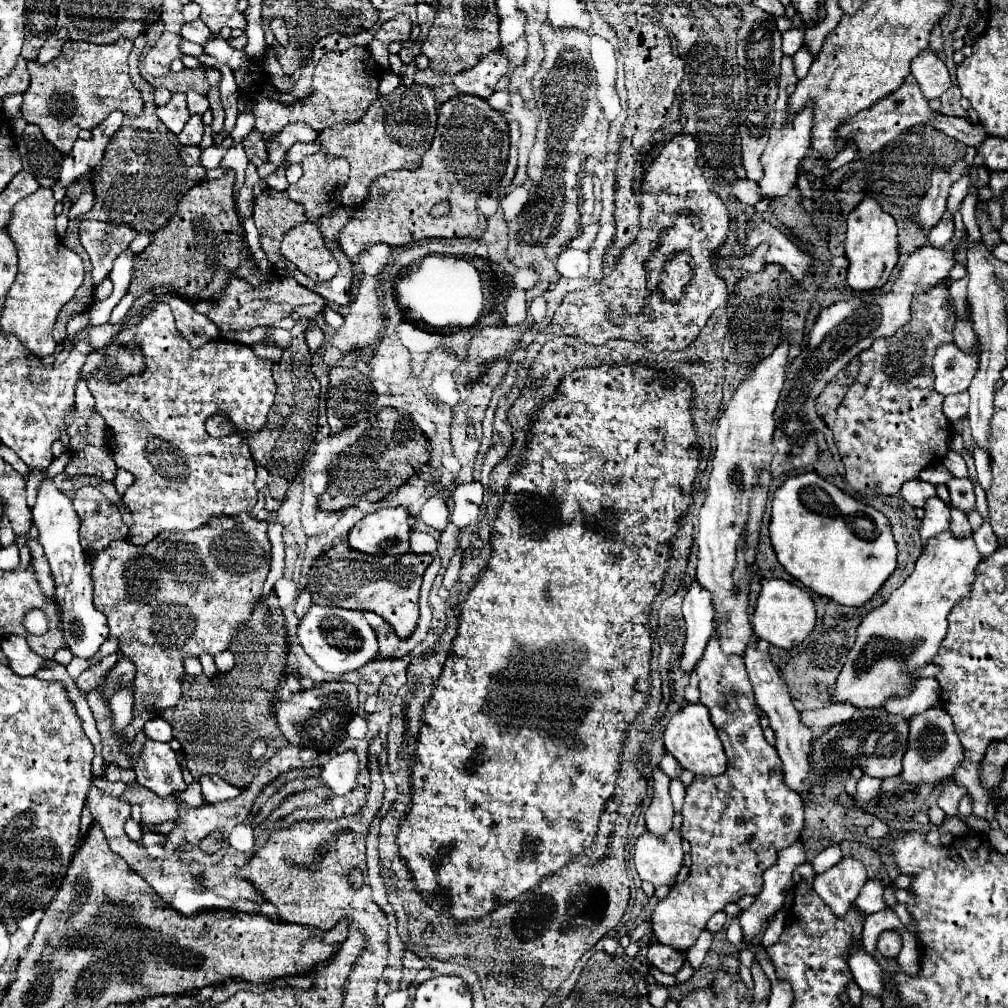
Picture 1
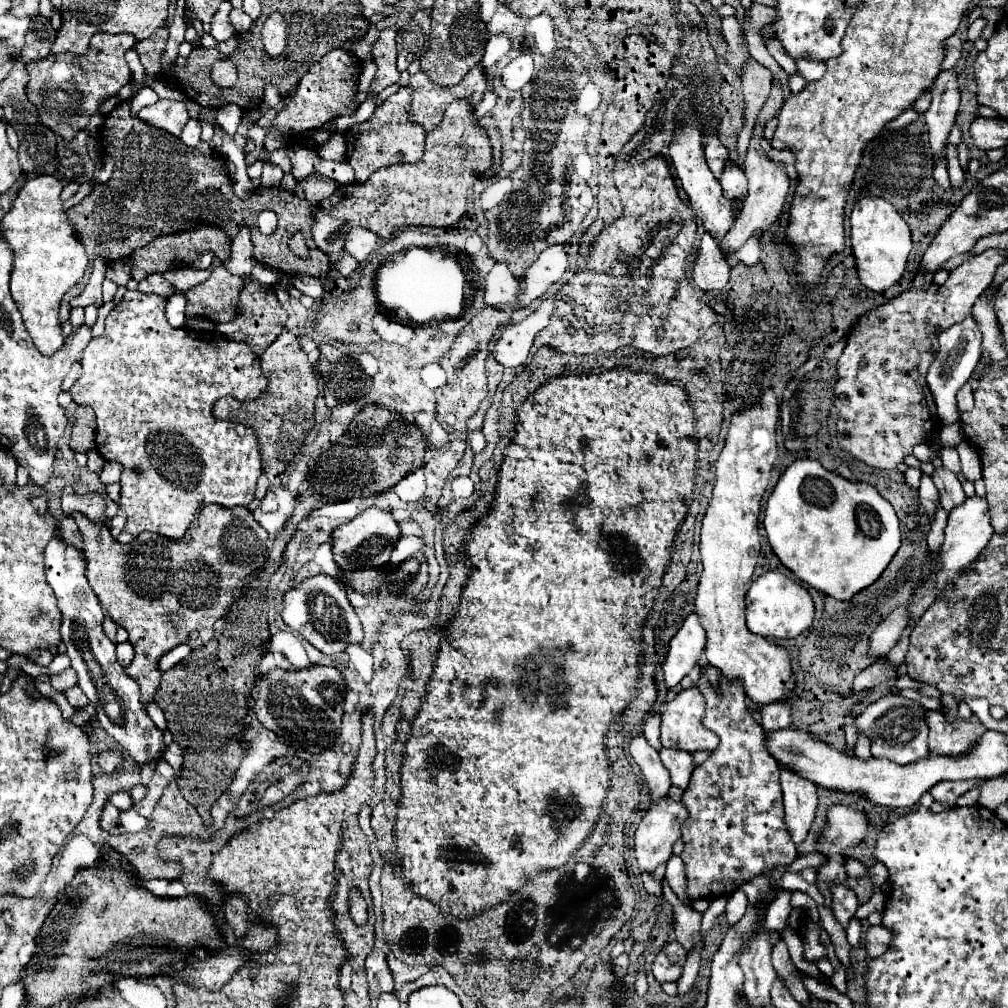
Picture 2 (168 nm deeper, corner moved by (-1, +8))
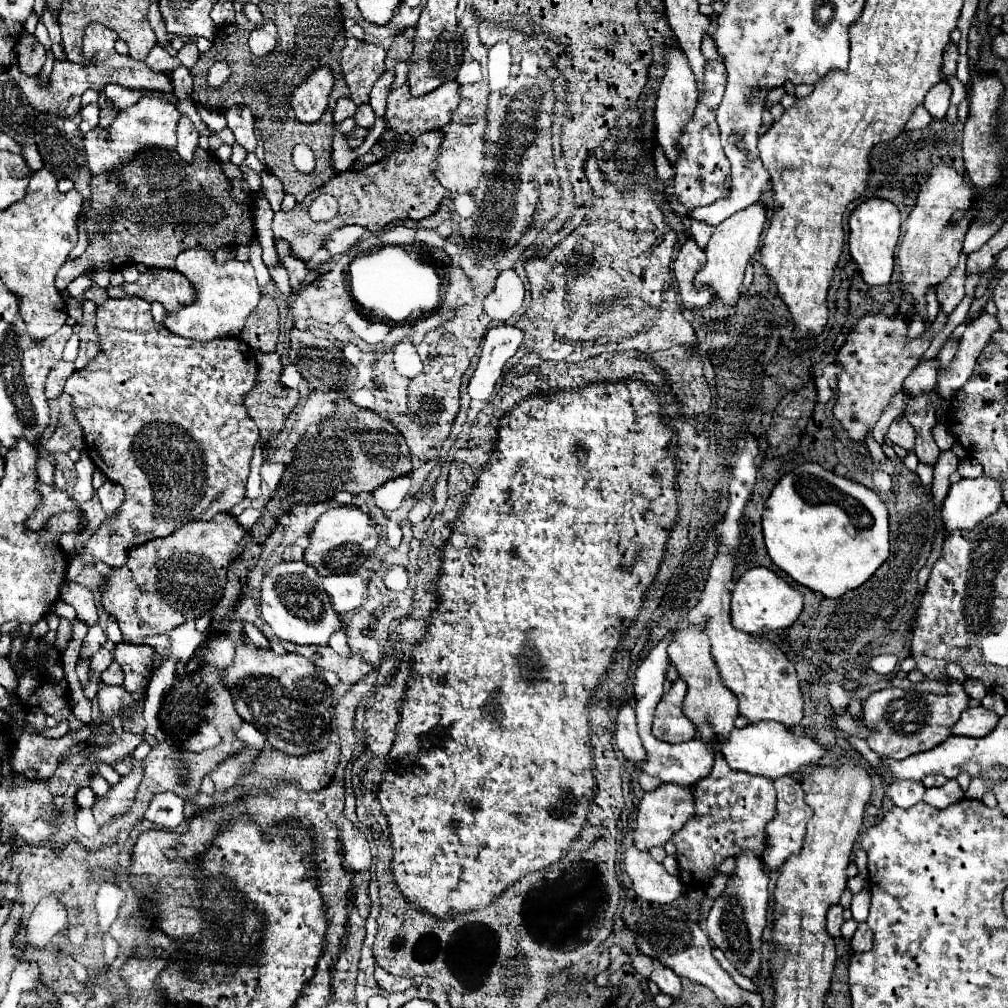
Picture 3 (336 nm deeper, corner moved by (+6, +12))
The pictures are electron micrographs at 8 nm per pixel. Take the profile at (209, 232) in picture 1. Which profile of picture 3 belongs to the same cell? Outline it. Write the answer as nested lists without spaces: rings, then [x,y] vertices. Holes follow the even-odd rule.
[[[261,296],[259,306],[249,314],[247,324],[239,336],[253,350],[273,352],[279,340],[279,310],[271,296]]]

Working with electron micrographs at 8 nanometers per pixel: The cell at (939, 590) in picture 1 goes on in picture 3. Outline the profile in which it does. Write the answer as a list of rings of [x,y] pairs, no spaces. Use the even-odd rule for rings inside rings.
[[[981,474],[979,478],[961,478],[951,484],[949,494],[943,502],[943,522],[947,532],[951,530],[973,530],[973,526],[995,514],[1001,496],[1001,480]]]

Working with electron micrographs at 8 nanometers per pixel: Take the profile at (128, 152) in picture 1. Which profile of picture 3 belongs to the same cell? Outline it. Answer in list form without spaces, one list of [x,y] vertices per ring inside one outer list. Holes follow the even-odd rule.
[[[197,148],[191,164],[181,160],[175,150],[147,150],[133,160],[131,166],[121,168],[109,176],[93,176],[91,180],[93,204],[87,212],[87,234],[91,238],[89,248],[77,260],[69,260],[61,266],[55,286],[65,290],[71,280],[85,272],[109,270],[115,272],[123,264],[145,264],[147,268],[173,268],[175,256],[187,248],[205,248],[215,252],[221,246],[251,244],[255,240],[253,232],[253,208],[249,204],[237,204],[229,192],[229,180],[221,170],[215,156]]]

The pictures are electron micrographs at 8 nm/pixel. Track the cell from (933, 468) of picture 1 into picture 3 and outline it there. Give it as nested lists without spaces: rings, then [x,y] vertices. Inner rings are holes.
[[[867,432],[867,436],[865,436],[865,444],[867,444],[867,450],[869,450],[869,454],[871,454],[873,460],[883,460],[885,458],[879,442],[873,440],[873,434],[871,432]]]

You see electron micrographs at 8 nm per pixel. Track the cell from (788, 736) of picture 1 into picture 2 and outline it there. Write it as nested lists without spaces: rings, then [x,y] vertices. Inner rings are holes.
[[[782,768],[782,792],[784,792],[784,808],[786,808],[786,826],[792,834],[792,840],[800,844],[812,822],[816,810],[816,784],[812,780],[802,780],[790,768]]]

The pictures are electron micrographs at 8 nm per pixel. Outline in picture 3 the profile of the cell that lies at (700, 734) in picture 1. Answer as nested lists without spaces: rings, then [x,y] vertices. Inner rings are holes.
[[[675,680],[655,708],[653,734],[663,742],[689,742],[697,736],[697,728],[681,712],[685,692],[687,684],[683,684],[683,680]]]

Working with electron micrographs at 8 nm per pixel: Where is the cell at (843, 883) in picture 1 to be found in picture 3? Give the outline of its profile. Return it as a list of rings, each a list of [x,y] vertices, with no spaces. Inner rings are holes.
[[[835,904],[827,912],[827,930],[829,930],[829,934],[833,938],[839,938],[841,936],[841,932],[839,932],[841,924],[843,924],[843,908],[839,904]]]

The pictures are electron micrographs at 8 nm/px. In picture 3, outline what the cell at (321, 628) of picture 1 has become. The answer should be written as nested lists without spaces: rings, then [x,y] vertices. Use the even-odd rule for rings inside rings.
[[[279,562],[265,572],[261,582],[261,616],[271,630],[287,642],[295,644],[327,644],[329,636],[341,630],[341,620],[331,608],[331,598],[321,586],[315,568],[305,562]]]

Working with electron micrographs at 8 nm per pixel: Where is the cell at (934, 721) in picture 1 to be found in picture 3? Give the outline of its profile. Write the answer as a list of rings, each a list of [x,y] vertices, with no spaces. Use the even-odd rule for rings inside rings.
[[[983,706],[969,708],[961,714],[959,724],[953,726],[953,734],[983,738],[983,736],[987,736],[987,732],[991,732],[991,728],[995,728],[997,722],[999,722],[999,716],[995,712],[991,712]]]

